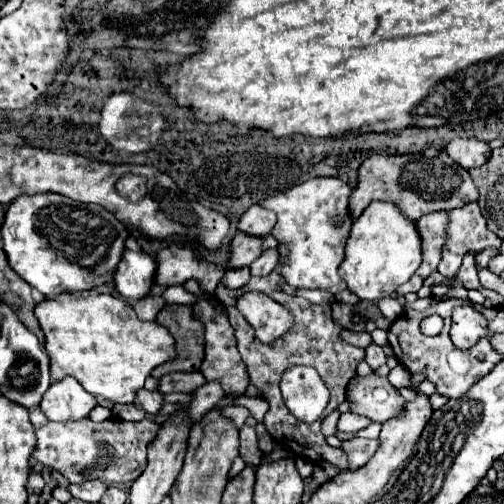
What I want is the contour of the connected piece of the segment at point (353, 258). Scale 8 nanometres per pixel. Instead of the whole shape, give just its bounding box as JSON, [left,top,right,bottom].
[339,201,421,303]

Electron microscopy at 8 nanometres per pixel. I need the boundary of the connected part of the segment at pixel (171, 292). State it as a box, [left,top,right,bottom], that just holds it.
[161,285,195,305]

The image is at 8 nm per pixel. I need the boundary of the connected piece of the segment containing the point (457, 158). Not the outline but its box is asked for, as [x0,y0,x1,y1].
[445,139,491,169]

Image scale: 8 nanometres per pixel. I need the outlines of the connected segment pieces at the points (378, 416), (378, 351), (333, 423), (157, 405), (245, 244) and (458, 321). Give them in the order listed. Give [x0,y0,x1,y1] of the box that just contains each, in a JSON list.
[[347,375,405,423],[365,343,387,371],[321,411,341,437],[135,389,163,415],[229,231,265,267],[451,305,489,349]]

